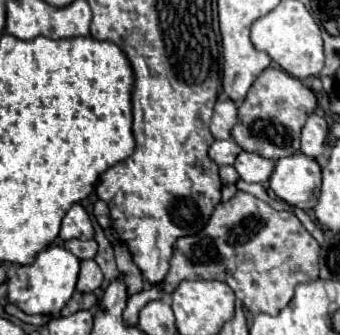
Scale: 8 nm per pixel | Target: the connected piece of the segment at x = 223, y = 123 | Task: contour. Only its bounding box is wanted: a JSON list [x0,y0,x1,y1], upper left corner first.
[211,99,237,139]

